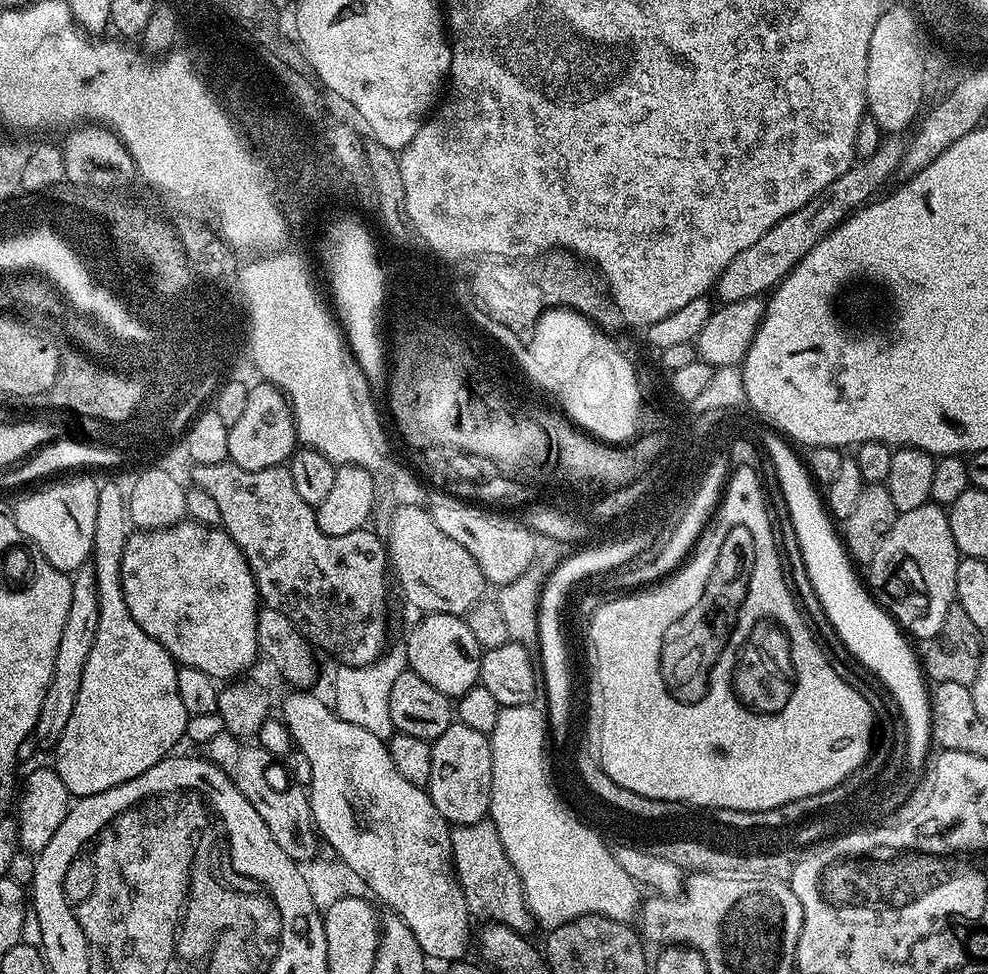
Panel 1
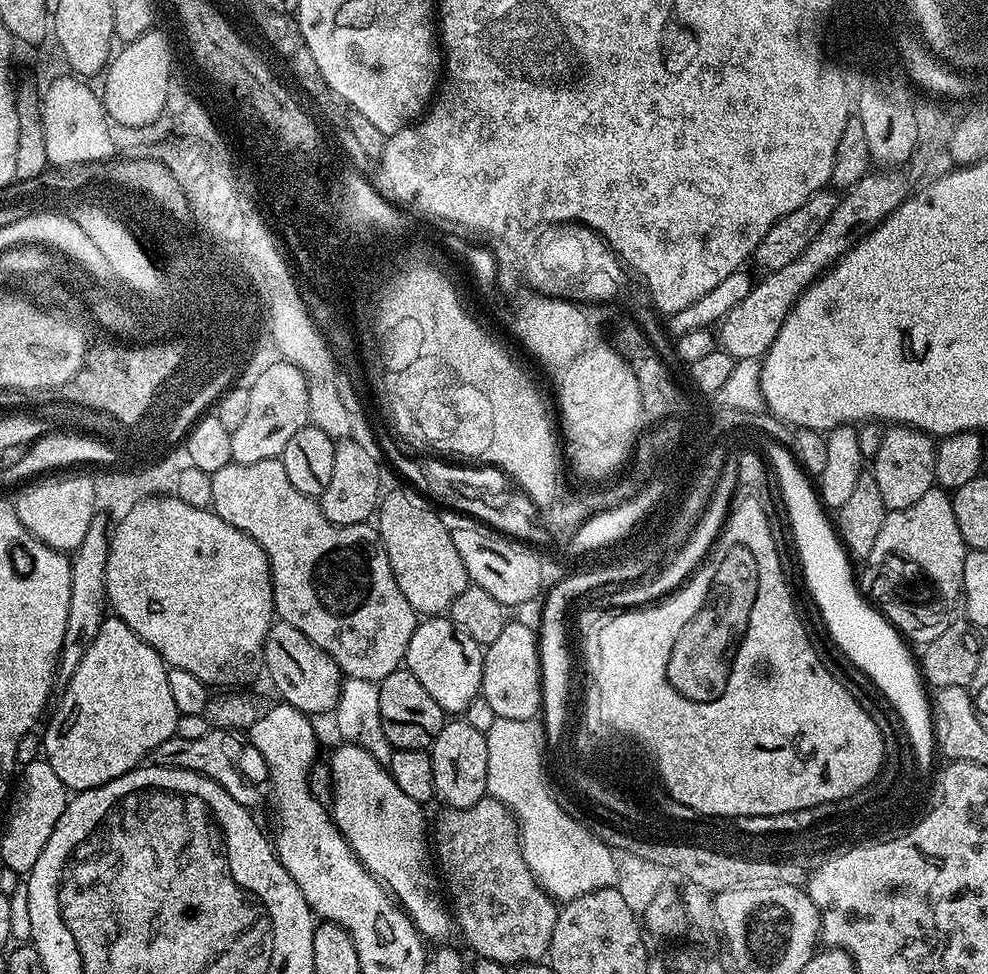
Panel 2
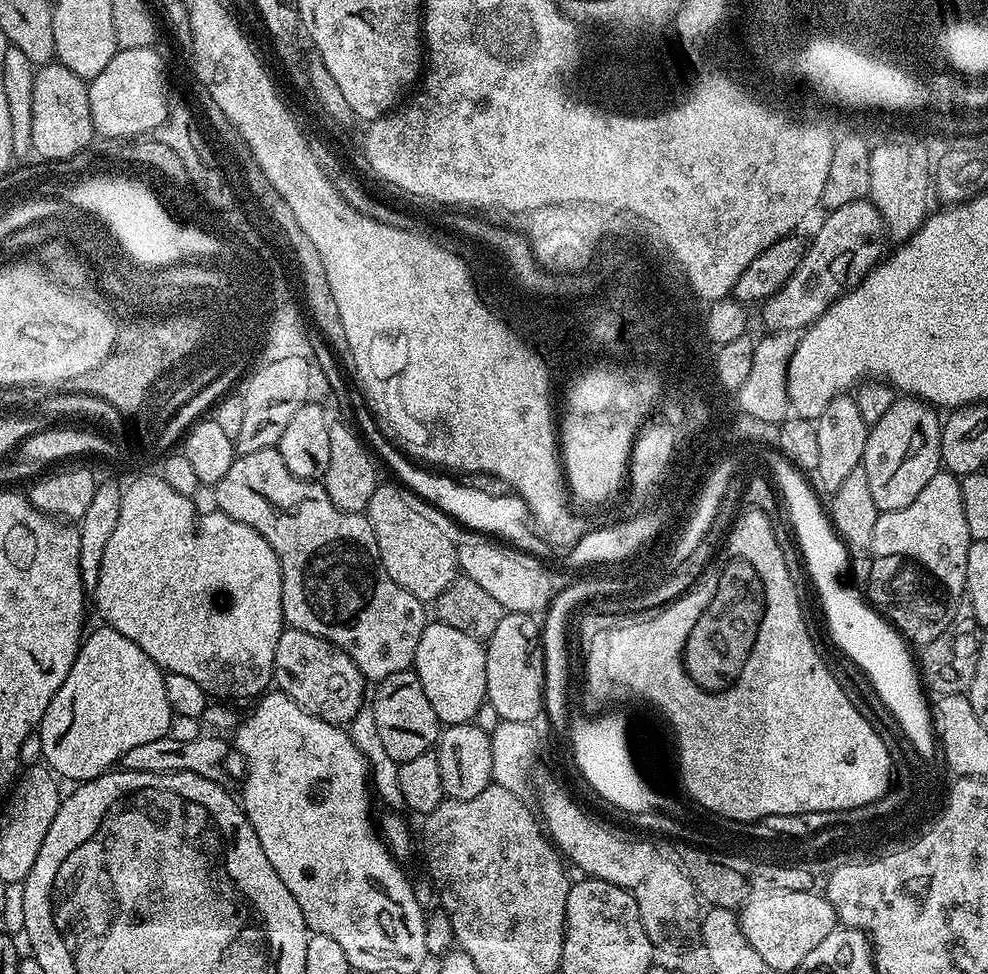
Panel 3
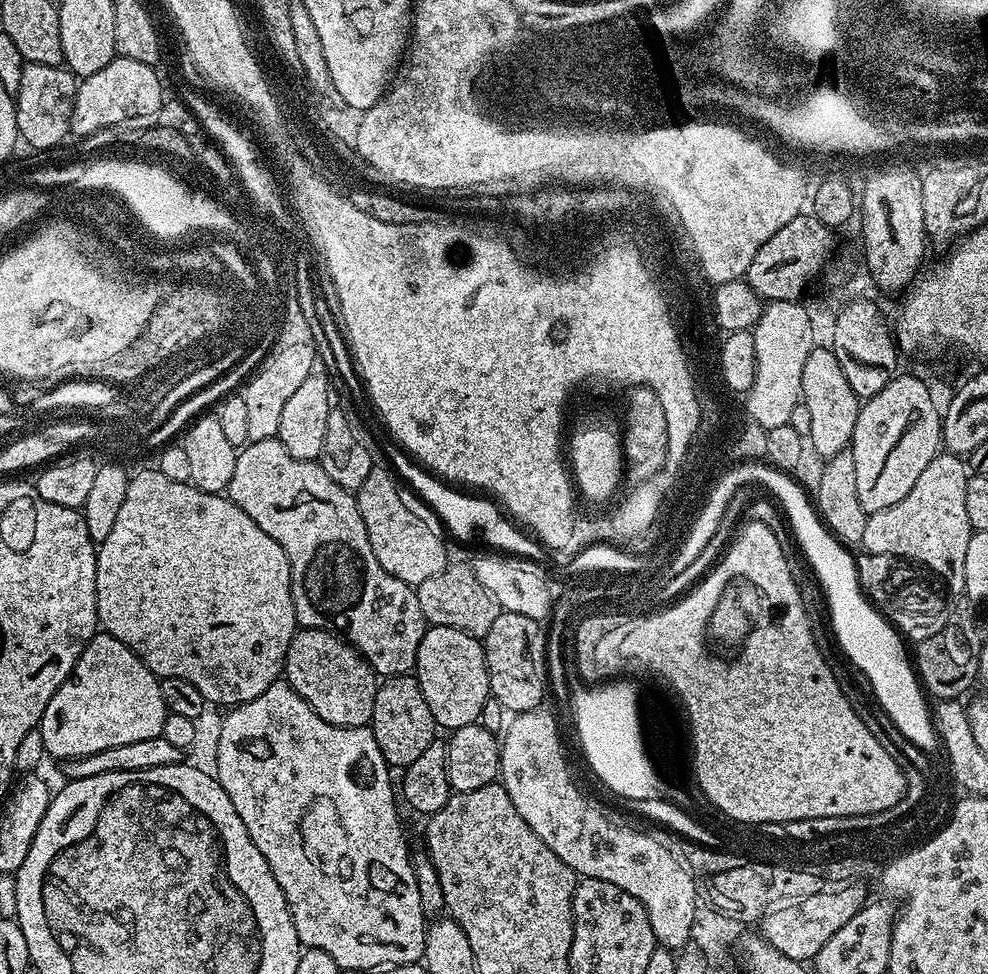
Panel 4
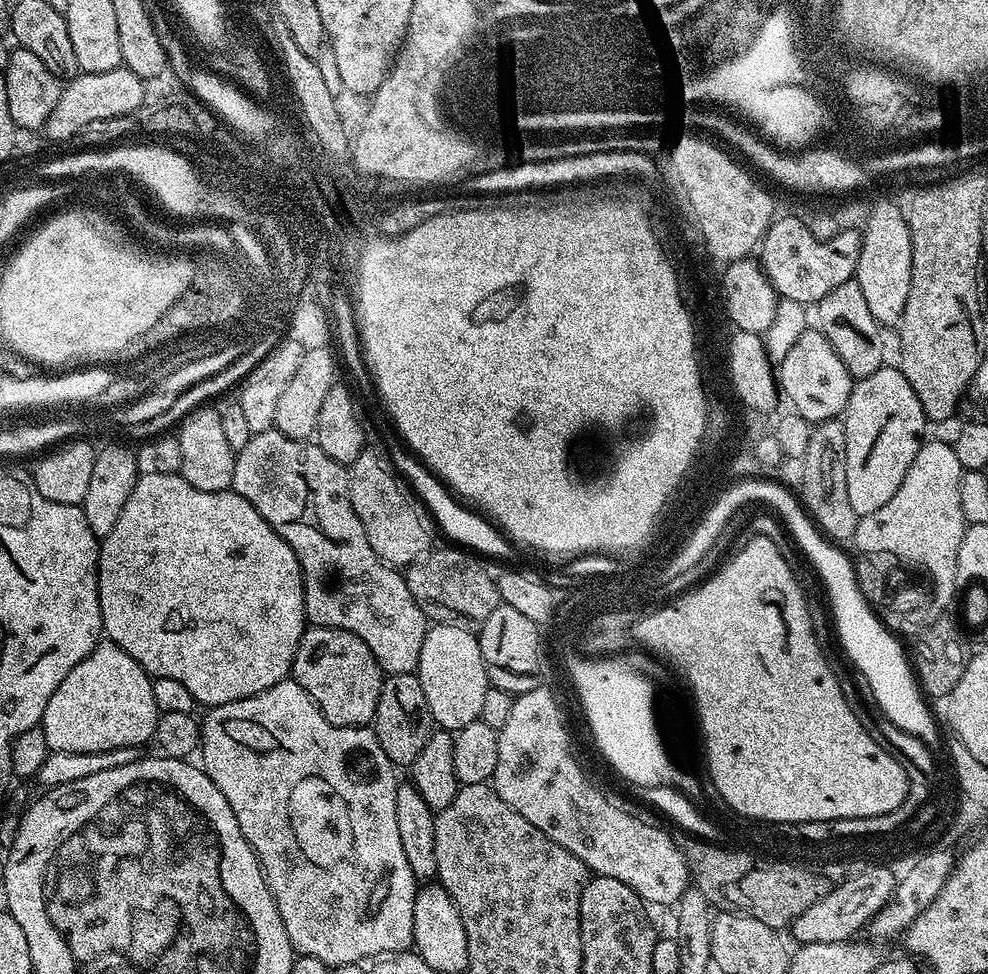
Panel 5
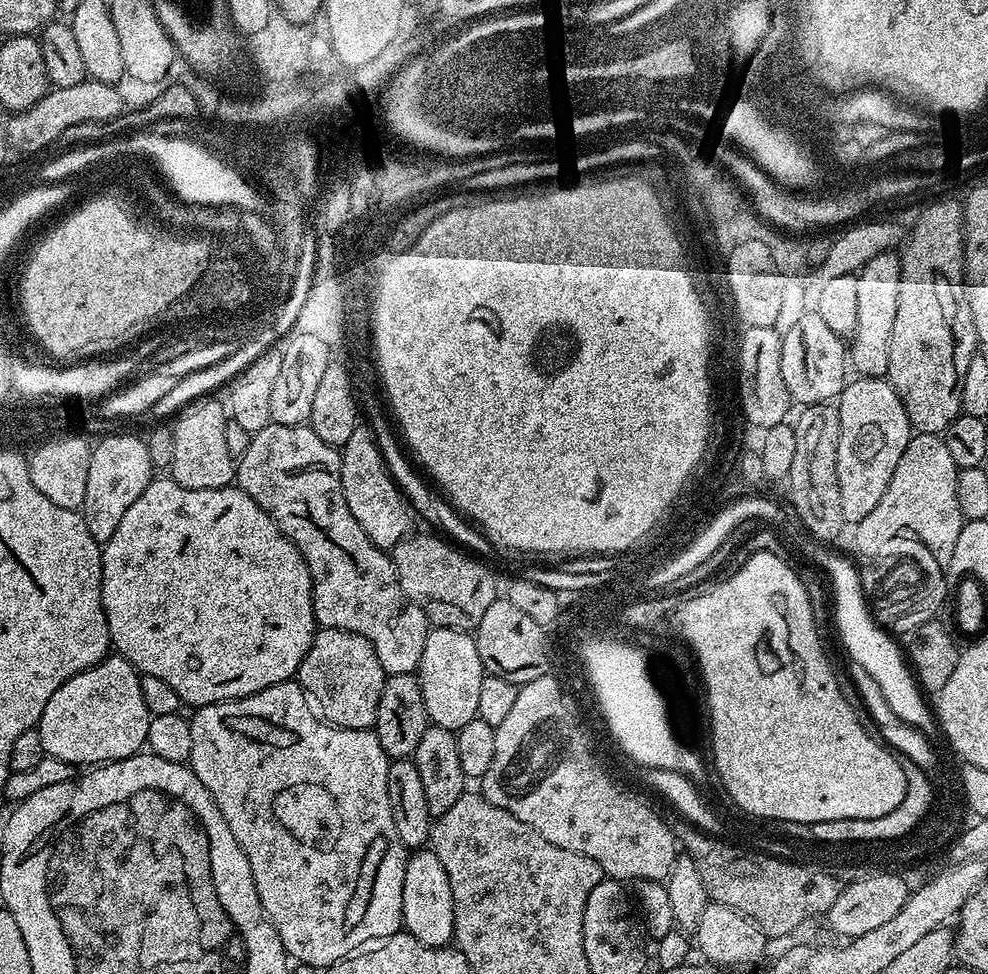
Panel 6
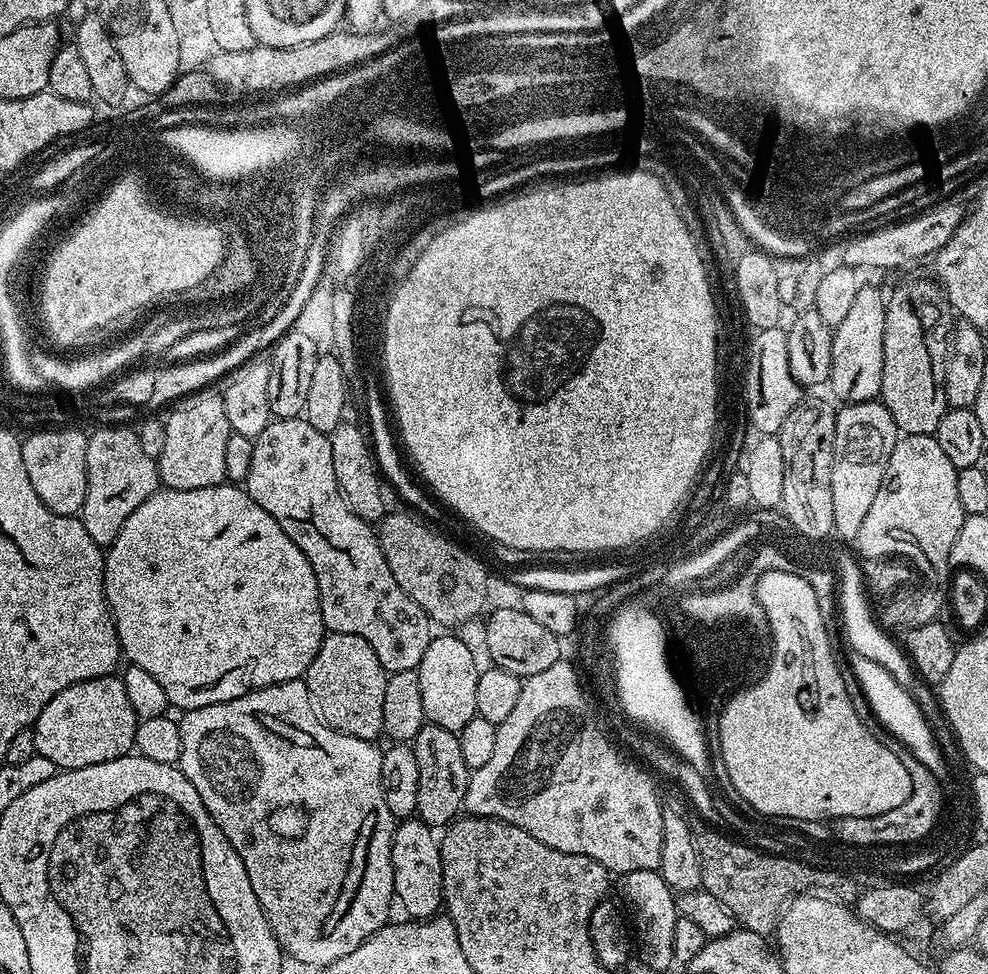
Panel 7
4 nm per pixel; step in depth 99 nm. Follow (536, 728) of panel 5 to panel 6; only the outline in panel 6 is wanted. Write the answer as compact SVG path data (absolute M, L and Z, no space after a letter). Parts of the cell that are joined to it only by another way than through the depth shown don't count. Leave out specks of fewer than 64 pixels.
M555 675L539 676L519 685L518 699L506 713L502 726L495 728L494 758L490 770L480 777L479 791L494 806L510 810L518 822L526 822L530 830L542 834L546 842L562 846L562 850L574 850L574 854L586 854L594 858L605 877L621 882L643 880L667 881L678 855L678 841L673 829L651 808L636 796L623 792L602 769L596 765L588 740L576 721L576 712L568 705Z

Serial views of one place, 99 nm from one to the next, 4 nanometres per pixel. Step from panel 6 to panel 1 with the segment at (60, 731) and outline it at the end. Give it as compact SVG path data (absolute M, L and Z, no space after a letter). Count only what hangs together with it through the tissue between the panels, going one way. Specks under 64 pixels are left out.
M106 482L100 484L98 514L94 518L94 546L90 557L91 564L96 568L96 585L98 586L98 634L94 637L94 650L90 650L90 658L86 658L86 666L82 670L82 686L78 686L78 702L74 702L74 711L70 713L70 719L66 721L66 730L62 730L62 738L56 743L54 749L54 755L56 755L55 772L58 778L65 783L66 790L72 798L102 794L122 782L130 782L130 778L138 778L138 774L146 774L146 770L150 770L150 766L154 766L157 762L163 760L175 749L172 747L179 740L185 739L184 731L188 725L189 714L186 706L182 706L182 697L178 694L176 659L158 642L154 642L154 638L150 638L150 634L146 634L146 630L142 630L142 626L138 626L138 622L134 622L134 614L130 614L130 606L126 606L126 598L122 594L122 554L126 550L126 542L130 535L128 499L124 488L122 490L118 485L106 484Z

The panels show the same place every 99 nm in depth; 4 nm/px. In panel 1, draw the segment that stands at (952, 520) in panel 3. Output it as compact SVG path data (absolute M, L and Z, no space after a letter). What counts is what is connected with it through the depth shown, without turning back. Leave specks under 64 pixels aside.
M929 502L914 510L899 513L888 535L882 538L878 550L874 550L872 562L866 568L867 575L880 580L880 576L888 572L888 563L894 550L916 556L916 564L924 568L924 580L928 580L928 588L932 588L932 620L944 620L950 606L956 603L958 562L962 558L958 546L954 546L954 534L950 534L947 511L941 505Z

